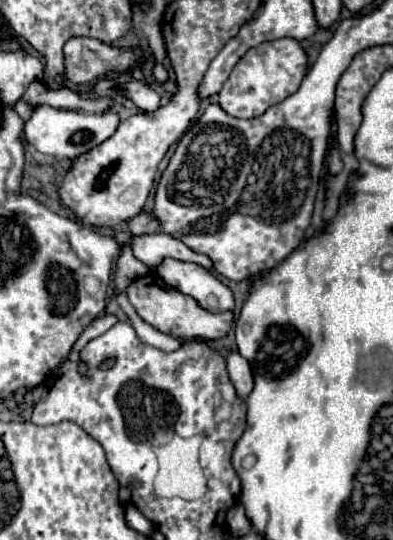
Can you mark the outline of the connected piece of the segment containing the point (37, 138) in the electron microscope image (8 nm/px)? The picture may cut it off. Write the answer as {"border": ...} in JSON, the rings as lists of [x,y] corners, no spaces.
{"border":[[[38,106],[32,116],[24,122],[24,136],[30,146],[34,146],[42,154],[50,154],[56,158],[78,158],[80,154],[92,150],[110,138],[120,124],[120,114],[110,110],[104,114],[84,114],[76,110],[56,110],[50,106]]]}

